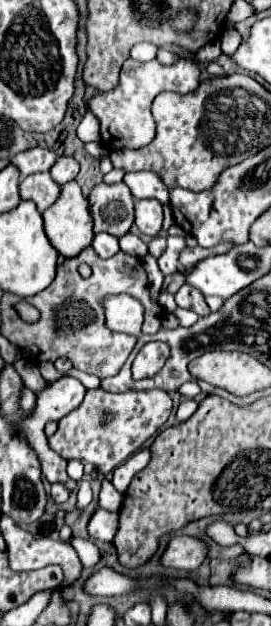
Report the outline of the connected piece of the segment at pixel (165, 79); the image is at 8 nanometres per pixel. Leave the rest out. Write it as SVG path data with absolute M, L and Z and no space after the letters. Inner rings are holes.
M125 60L123 68L121 68L121 74L119 74L119 84L109 90L109 92L99 92L95 94L91 100L89 100L89 112L101 122L101 142L107 150L137 150L137 148L143 148L145 144L149 144L155 136L155 120L151 116L151 102L157 94L161 92L177 92L177 94L189 94L193 90L197 90L199 86L199 68L195 62L189 62L189 60L177 60L175 64L169 64L169 66L161 66L161 62L157 60L151 60L151 62L135 62L135 60Z

